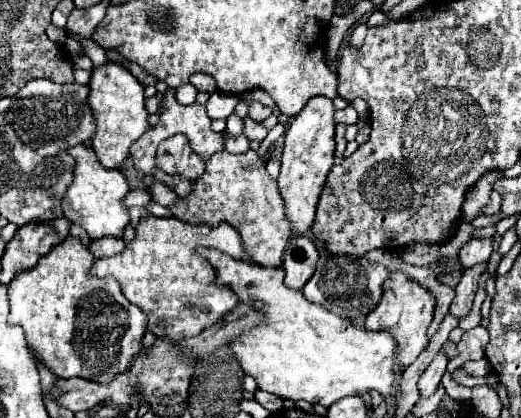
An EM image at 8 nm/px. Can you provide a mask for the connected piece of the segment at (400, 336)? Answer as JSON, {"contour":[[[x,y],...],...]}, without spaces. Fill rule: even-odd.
{"contour":[[[393,272],[391,278],[383,286],[383,298],[379,306],[367,316],[365,328],[367,330],[385,330],[391,332],[395,342],[397,342],[397,360],[401,368],[407,368],[415,358],[427,348],[427,328],[433,320],[433,310],[435,310],[435,298],[417,282],[407,280],[405,274]]]}

